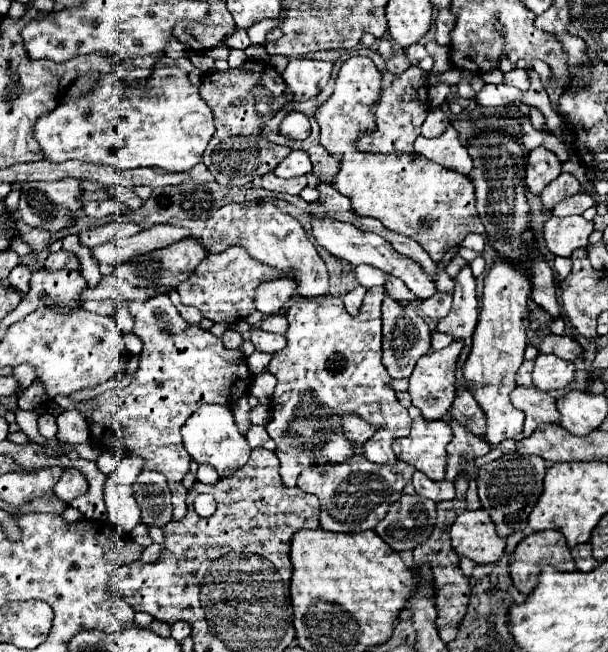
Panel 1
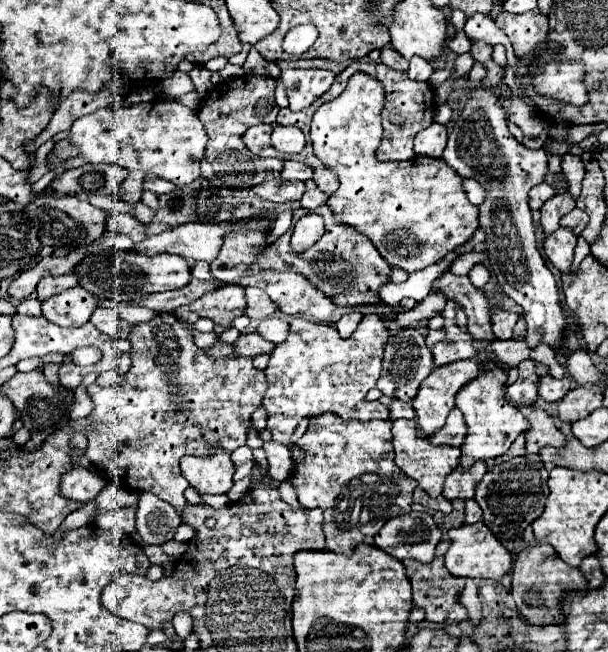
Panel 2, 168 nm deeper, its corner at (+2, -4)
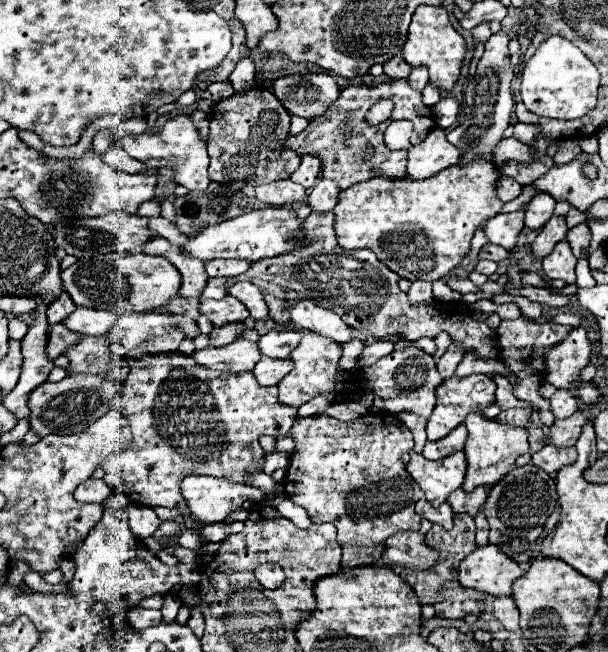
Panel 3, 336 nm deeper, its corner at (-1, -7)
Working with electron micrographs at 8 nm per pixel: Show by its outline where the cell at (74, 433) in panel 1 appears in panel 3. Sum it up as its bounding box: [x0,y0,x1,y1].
[75,478,111,504]

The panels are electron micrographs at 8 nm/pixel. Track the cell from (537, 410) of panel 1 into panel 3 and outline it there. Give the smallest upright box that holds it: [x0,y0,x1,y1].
[533,444,577,474]

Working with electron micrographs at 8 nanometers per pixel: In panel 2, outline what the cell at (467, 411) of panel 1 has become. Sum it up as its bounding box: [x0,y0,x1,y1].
[428,409,466,447]

